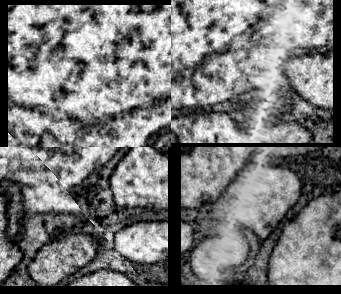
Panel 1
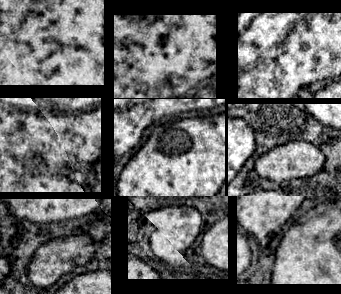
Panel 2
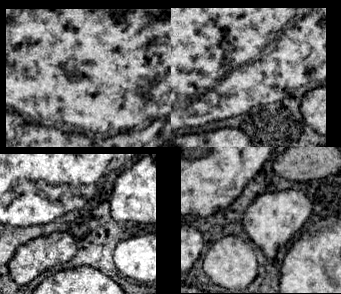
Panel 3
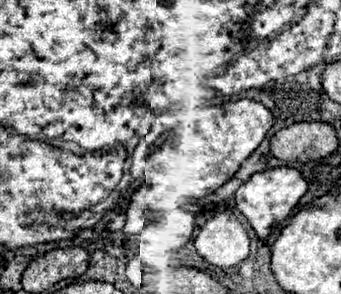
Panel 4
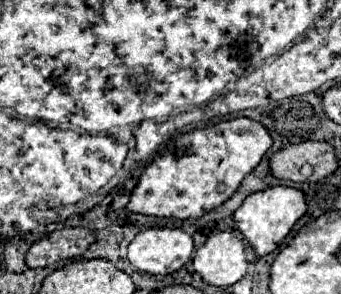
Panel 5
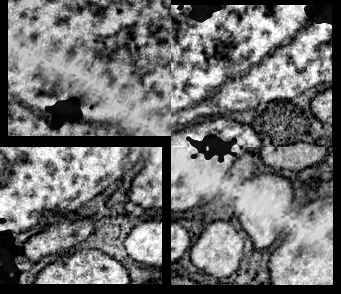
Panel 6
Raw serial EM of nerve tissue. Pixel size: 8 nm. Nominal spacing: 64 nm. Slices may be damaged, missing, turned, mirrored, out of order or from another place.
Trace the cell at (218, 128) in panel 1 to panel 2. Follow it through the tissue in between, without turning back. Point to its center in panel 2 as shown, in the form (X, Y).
(185, 164)

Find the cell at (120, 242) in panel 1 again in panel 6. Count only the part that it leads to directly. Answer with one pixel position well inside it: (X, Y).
(152, 243)

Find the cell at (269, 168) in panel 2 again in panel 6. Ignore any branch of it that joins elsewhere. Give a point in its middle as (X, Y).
(295, 150)

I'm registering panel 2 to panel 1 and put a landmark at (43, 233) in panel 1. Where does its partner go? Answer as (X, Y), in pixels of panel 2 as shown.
(41, 233)

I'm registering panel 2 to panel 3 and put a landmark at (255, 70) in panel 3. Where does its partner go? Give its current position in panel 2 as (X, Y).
(274, 67)

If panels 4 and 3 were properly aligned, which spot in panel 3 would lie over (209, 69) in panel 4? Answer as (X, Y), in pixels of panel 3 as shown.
(194, 98)

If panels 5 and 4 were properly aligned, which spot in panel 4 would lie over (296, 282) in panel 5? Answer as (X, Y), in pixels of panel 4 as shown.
(299, 261)

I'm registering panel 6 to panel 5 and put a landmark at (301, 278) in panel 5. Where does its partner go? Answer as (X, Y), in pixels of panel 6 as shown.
(298, 271)

